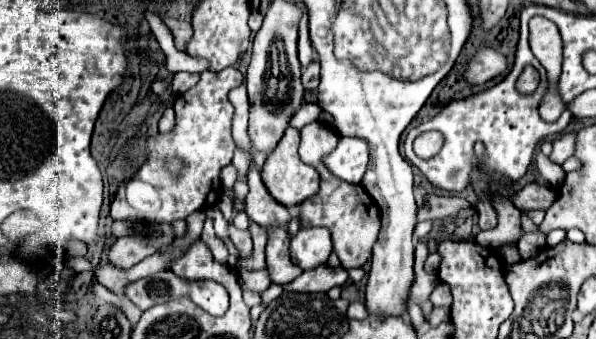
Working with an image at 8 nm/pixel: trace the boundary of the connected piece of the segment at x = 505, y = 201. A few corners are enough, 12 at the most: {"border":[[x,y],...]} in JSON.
{"border":[[492,194],[498,225],[480,231],[476,243],[500,248],[522,236],[520,210],[510,198]]}

